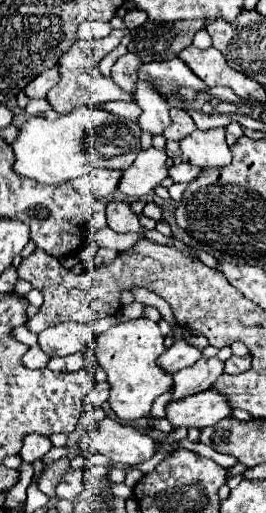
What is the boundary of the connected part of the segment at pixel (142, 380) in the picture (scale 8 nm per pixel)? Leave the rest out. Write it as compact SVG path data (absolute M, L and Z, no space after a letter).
M133 319L113 325L107 333L97 337L97 359L107 373L111 385L109 405L121 421L135 421L147 417L153 401L173 387L171 373L157 365L157 357L165 351L165 337L159 325L149 319Z

